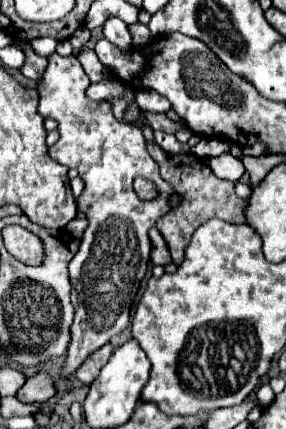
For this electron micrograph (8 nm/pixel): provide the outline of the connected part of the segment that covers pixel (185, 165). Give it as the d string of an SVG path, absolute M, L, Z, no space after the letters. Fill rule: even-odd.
M146 140L146 146L150 150L150 156L158 162L162 178L166 182L170 182L176 188L176 194L182 198L182 202L176 208L172 208L170 214L162 216L156 222L156 228L164 236L164 240L168 244L168 250L172 254L172 260L176 264L180 264L184 260L184 248L186 248L194 230L200 224L208 222L210 218L222 218L222 220L228 220L230 224L246 222L248 200L242 200L242 198L236 196L232 182L216 178L214 172L204 164L202 158L194 156L192 152L188 152L188 154L168 154L158 144L154 144L152 140Z

